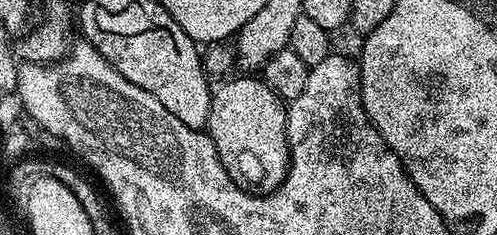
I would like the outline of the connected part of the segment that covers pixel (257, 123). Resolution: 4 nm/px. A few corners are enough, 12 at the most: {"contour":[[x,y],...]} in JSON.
{"contour":[[263,79],[213,91],[208,137],[234,183],[288,171],[288,109]]}

